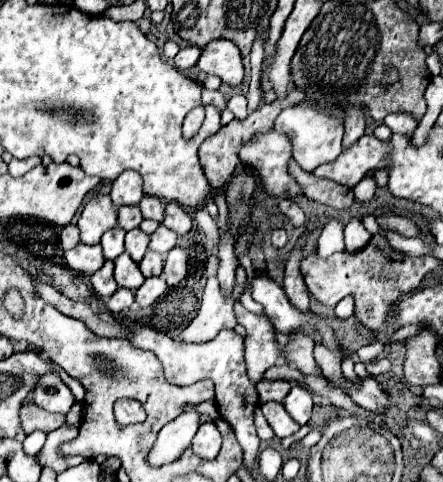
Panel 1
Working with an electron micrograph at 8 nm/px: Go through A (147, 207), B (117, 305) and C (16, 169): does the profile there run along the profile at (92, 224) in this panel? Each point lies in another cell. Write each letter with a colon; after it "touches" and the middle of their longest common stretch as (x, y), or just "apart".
A: apart
B: apart
C: apart

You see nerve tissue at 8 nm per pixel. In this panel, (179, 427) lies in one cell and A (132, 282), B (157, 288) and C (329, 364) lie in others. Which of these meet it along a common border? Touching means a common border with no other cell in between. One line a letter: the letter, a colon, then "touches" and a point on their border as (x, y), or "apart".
A: apart
B: apart
C: apart

